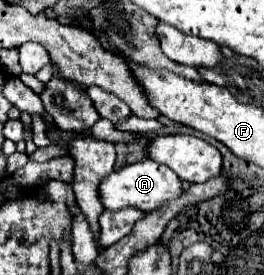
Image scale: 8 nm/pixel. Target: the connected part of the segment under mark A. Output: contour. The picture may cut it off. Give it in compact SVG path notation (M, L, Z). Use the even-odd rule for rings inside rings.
M150 159L134 163L134 165L126 165L124 169L110 173L100 183L102 205L104 205L104 209L110 209L110 211L118 211L128 205L138 207L142 211L154 211L154 209L160 209L162 205L166 205L166 201L172 201L174 197L178 197L182 193L184 193L184 187L182 187L180 177L174 175L170 171L170 167L158 165L156 161L150 161Z

